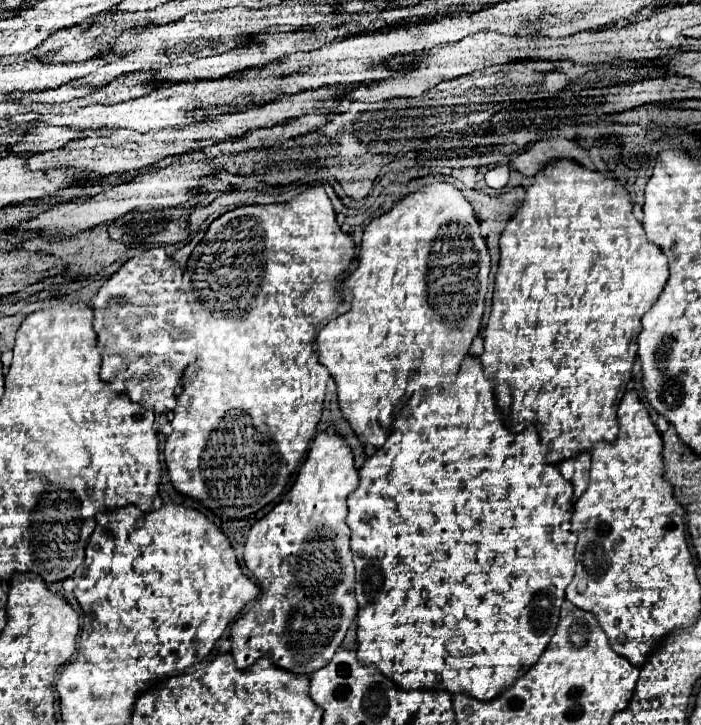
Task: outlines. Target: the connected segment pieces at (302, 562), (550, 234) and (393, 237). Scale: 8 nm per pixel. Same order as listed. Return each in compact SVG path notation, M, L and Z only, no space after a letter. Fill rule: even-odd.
M319 432L313 442L311 442L311 448L309 448L309 454L305 458L305 462L301 464L301 470L293 482L293 486L289 488L287 494L283 494L281 502L275 504L275 508L265 514L265 518L257 520L251 530L249 530L249 536L247 536L247 542L245 542L245 554L243 554L243 560L247 564L247 568L253 572L253 576L259 580L259 586L261 586L261 594L259 598L255 600L253 608L237 618L231 626L231 638L233 638L233 646L231 646L231 654L235 656L235 662L237 662L237 668L247 668L251 666L257 658L269 654L277 666L289 670L289 672L297 672L297 674L311 674L319 668L323 668L335 654L335 650L339 648L339 644L343 642L345 638L345 632L347 628L351 626L351 622L355 620L357 616L357 600L355 600L355 594L353 594L353 586L355 586L355 566L353 566L353 554L351 554L351 548L349 548L349 532L351 528L347 526L345 518L347 518L347 496L357 488L359 484L359 476L357 476L357 468L353 464L353 452L347 444L347 438L337 434L337 432ZM319 540L333 540L333 546L335 550L333 552L319 552Z
M571 158L549 160L543 166L543 170L535 174L533 184L525 188L525 200L521 202L519 210L513 214L513 218L507 222L501 234L499 248L501 248L501 260L499 260L499 270L495 274L493 308L487 328L483 330L485 352L481 354L479 360L483 364L483 372L487 374L487 378L495 380L495 398L497 398L497 406L503 412L503 420L507 422L507 428L513 432L521 432L525 426L535 424L541 436L541 444L549 454L549 464L559 464L561 460L573 458L579 452L591 450L593 444L599 440L613 442L617 438L617 428L619 428L617 406L623 396L621 392L625 388L625 380L631 380L631 366L637 354L641 316L653 306L653 302L657 300L669 278L667 256L663 256L663 252L659 252L659 248L655 248L655 244L647 240L643 232L643 224L631 212L631 196L625 190L625 186L617 178L611 178L599 170L589 170Z
M435 180L421 186L365 226L357 264L339 282L339 290L353 296L351 310L319 330L319 362L335 378L341 410L363 444L379 448L387 440L395 414L407 404L413 392L453 382L471 340L479 332L491 258L485 238L479 232L479 220L473 212L469 218L469 210L473 206L451 182Z

